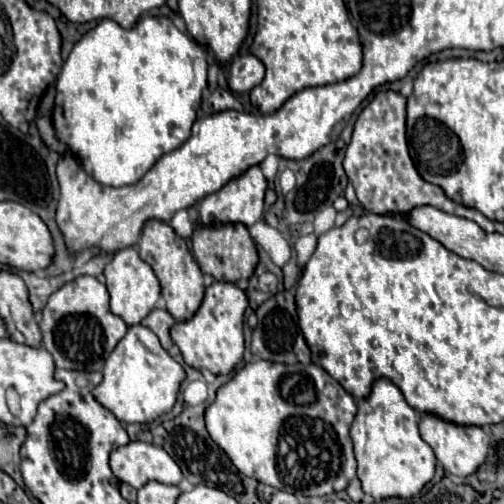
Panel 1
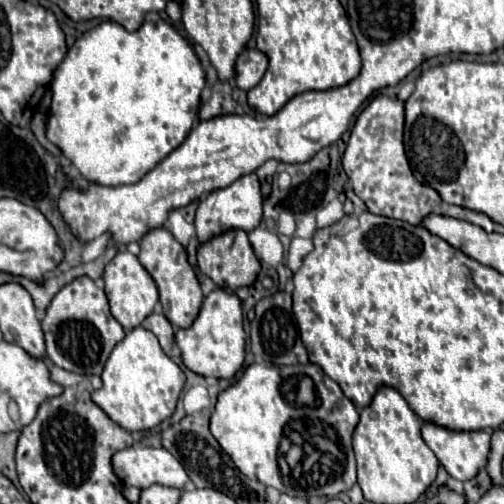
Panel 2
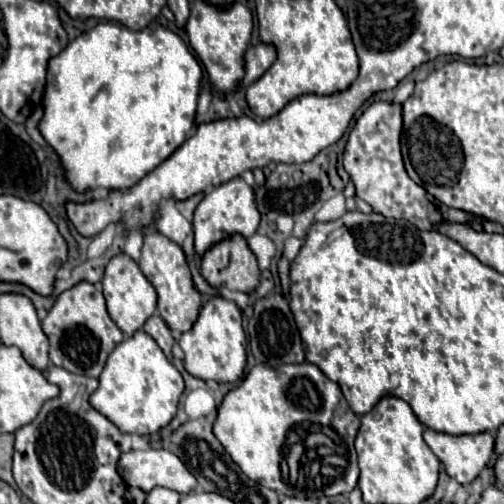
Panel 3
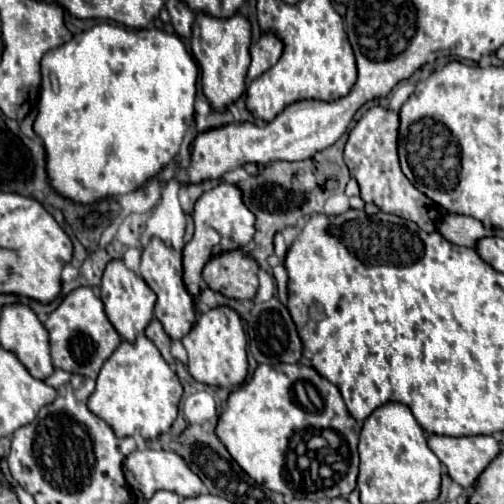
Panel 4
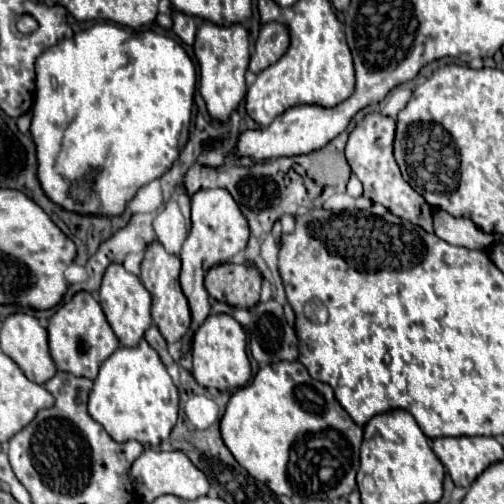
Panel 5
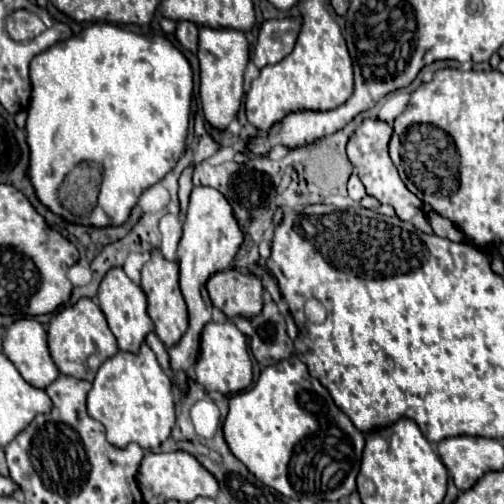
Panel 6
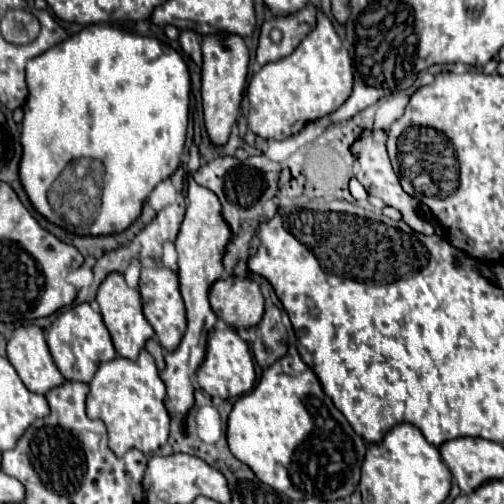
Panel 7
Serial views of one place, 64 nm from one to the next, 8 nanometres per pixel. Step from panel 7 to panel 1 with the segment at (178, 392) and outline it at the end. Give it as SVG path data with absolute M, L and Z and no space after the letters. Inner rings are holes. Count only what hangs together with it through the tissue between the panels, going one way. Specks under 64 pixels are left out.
M250 166L244 174L232 178L218 192L208 194L200 202L200 222L204 222L204 224L214 224L214 220L216 222L242 222L246 226L260 222L262 212L264 212L266 188L268 188L268 182L266 182L260 166Z

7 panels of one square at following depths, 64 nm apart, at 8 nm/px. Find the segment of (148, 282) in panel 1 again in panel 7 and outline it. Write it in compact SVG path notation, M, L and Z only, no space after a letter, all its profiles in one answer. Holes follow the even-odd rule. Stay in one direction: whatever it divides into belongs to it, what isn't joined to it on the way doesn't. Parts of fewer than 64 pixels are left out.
M112 272L106 276L106 280L100 284L98 288L98 296L96 302L100 306L100 314L104 318L106 328L110 330L114 348L120 356L136 360L140 348L146 344L148 338L154 336L152 326L148 324L144 312L142 312L142 300L140 300L140 292L136 288L130 288L124 280L124 276L120 272Z

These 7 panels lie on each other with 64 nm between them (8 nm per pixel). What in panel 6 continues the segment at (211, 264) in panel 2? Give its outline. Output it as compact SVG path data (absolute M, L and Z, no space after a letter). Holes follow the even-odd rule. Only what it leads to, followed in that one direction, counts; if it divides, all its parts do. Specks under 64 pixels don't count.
M238 268L216 272L208 278L206 290L216 308L226 316L254 316L262 308L262 282L254 274L242 274Z

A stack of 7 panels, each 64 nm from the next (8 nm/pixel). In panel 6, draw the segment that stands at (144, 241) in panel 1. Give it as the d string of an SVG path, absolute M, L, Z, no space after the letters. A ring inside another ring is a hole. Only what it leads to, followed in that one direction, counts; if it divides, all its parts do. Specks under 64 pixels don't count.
M154 250L150 256L150 262L146 262L146 266L142 268L140 286L148 296L148 314L154 322L154 330L156 330L158 338L168 348L174 346L188 328L188 310L186 310L186 302L184 302L184 296L178 286L178 264L166 260L162 252Z

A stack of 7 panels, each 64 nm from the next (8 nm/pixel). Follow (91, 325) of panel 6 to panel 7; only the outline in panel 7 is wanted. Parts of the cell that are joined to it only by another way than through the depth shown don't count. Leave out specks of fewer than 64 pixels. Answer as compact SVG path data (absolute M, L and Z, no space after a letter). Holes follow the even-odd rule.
M82 302L70 310L64 310L54 324L46 332L46 342L50 348L50 354L54 358L54 364L58 366L60 374L66 380L78 380L78 382L90 382L102 362L108 362L116 358L116 348L112 344L112 336L102 320L102 314L96 312L88 302Z

